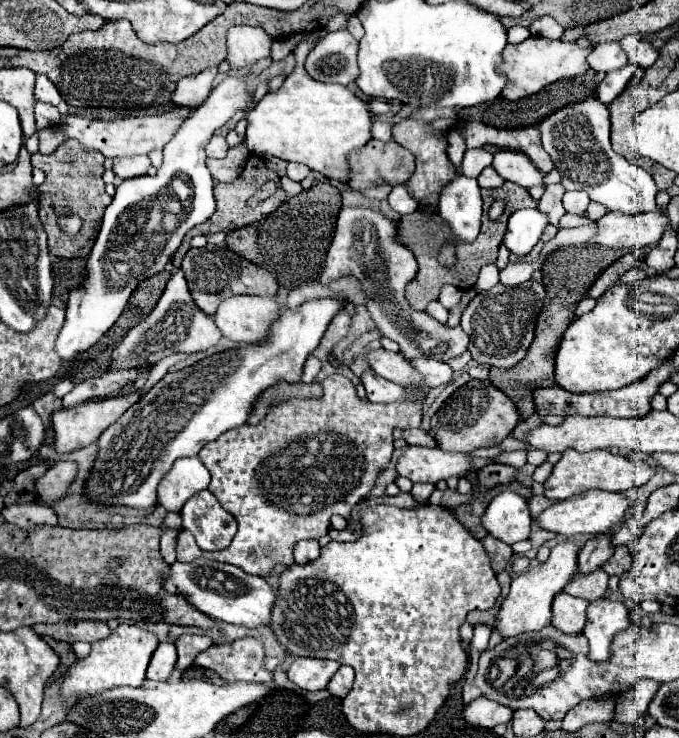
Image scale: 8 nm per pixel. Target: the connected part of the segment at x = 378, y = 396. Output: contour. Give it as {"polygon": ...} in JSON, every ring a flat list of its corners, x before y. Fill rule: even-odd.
{"polygon":[[371,370,363,374,361,378,363,386,365,386,365,392,367,392,367,398,371,402,383,402,383,404,389,404,389,402,399,402,399,400,413,400,407,396,405,388,399,386,399,384,393,384,385,378,379,378,375,376]]}

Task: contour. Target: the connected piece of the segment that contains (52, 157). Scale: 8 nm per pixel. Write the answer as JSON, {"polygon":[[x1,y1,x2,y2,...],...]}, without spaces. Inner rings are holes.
{"polygon":[[69,140,63,142,53,154,33,154,31,156,31,164,41,168,45,172,45,182,39,186,41,190,41,202,39,202,39,218,41,224,45,226,45,232,49,236,49,252,53,256,59,258,77,258,77,256,87,256,89,250,93,248,93,242,97,238,97,230,101,226,101,218,105,212,105,206,109,206,111,196,105,192,105,184,103,184,103,162,105,156,101,152,87,152,81,150,79,142],[63,210,79,214,83,220,83,226,79,230,79,234,69,236,59,228,59,216,63,214]]}

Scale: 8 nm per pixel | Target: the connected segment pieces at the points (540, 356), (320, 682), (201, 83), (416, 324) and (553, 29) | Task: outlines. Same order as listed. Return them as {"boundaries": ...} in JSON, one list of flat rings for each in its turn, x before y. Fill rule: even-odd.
{"boundaries":[[[567,246,557,252,553,252,545,266,543,266,543,280,547,286,547,304,543,306,539,318,537,318,537,328,535,328,535,340,527,352,527,356,521,360,511,370,499,370,491,368,489,380,493,386,503,390,511,398,511,402,517,406,517,412,521,420,529,418,535,414,535,402,533,402,533,390,537,388,547,388,547,386,557,386,555,382,555,354,557,346,563,338,563,332,567,326,575,320,575,308,579,300,583,300,591,288,591,284,597,280,597,276,611,266,615,260,619,260,623,254,617,254,617,250,609,248,599,248,599,246]],[[295,658,287,676,303,690,323,690,331,676,339,670,339,664,333,660,319,660,319,658]],[[217,68,203,70,197,76,189,76,189,78,179,80,177,88,173,92,173,102,179,104,179,106,193,106,193,108,197,108,211,94,215,76,217,76]],[[341,208,333,242,327,250,321,284,337,280,345,274,357,276,369,296,367,310,379,330,391,330,391,324,397,324,393,330,409,330,407,342,413,346,421,346,421,354,437,356,437,360,449,362,451,358,467,352,469,336,459,326,449,328,435,322,425,312,409,310,409,304,405,302,405,284,417,274,417,262,413,254,395,240,395,234,397,226,381,212,367,208]],[[543,16,543,18,535,20,529,26,529,30,533,36,543,36,543,38,561,38,565,32,565,28,561,28,551,16]]]}

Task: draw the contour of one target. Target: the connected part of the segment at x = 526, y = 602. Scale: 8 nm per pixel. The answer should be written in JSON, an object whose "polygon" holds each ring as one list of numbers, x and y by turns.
{"polygon":[[571,540,561,542,551,550,547,562,541,562,535,568,529,568,527,572,515,576,513,582,511,582,511,592,503,600,503,606,501,606,499,614,497,614,495,630,499,630,503,636,517,636,517,634,523,634,523,632,541,630,547,624,551,624,553,598,567,586,567,582,577,572,579,550,581,548]]}

